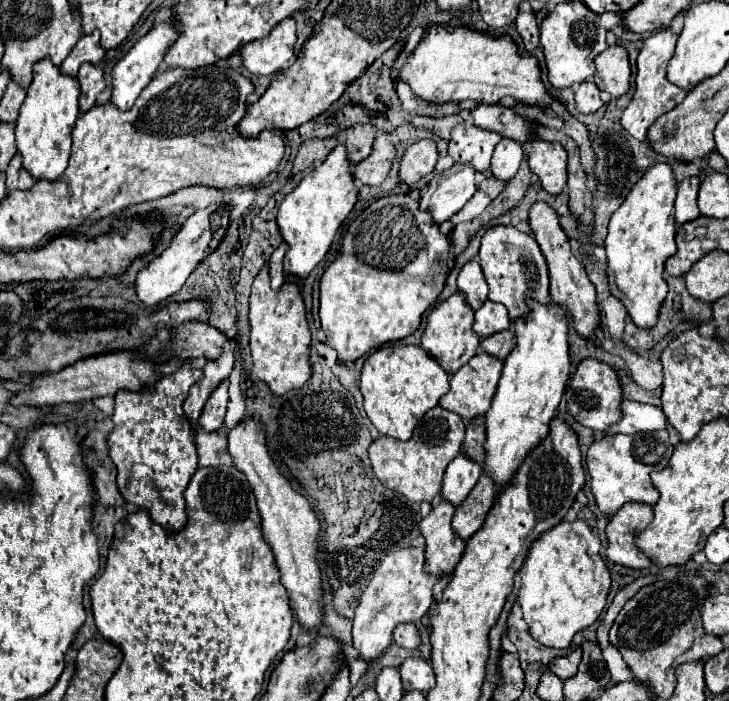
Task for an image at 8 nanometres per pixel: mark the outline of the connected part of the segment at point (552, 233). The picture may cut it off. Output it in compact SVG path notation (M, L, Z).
M536 202L530 208L528 214L528 222L532 228L532 234L536 238L536 242L540 244L540 250L548 262L548 270L550 270L550 298L556 304L566 304L568 306L568 314L574 318L574 328L588 338L596 338L596 328L600 324L600 314L598 314L598 304L596 304L596 290L594 284L588 280L588 274L584 270L584 262L580 258L576 258L572 254L572 246L570 240L566 236L566 232L562 230L560 222L558 222L558 214L554 208L550 208L546 202Z

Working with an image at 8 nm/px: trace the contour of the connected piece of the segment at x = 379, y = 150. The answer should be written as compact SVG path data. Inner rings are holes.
M380 132L374 142L372 154L366 160L362 160L362 164L358 164L358 168L354 170L354 176L362 184L378 186L390 174L394 160L396 160L396 146L388 132Z

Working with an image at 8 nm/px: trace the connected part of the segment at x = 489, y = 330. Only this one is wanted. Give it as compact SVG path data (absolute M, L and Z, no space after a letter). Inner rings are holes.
M486 300L482 304L482 308L476 310L474 330L476 330L476 334L480 338L486 338L486 336L492 336L496 332L508 330L510 324L512 324L512 320L510 320L510 316L506 312L506 306L502 306L502 304Z

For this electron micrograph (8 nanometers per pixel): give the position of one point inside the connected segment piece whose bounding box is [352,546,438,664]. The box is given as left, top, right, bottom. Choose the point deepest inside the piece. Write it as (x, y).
(401, 591)

